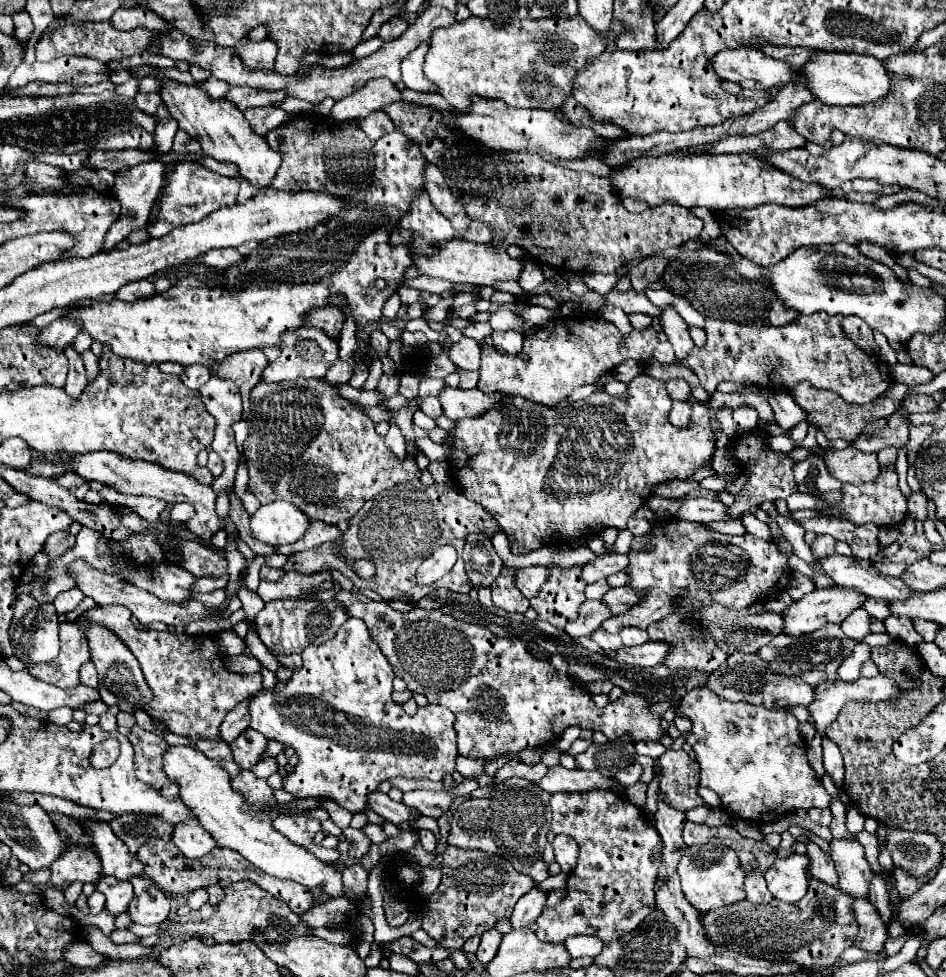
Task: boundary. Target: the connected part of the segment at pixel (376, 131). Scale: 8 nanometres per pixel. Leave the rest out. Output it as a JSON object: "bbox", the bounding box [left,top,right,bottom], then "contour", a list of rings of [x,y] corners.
{"bbox":[357,110,394,142],"contour":[[[381,110],[374,111],[366,118],[358,119],[357,122],[360,128],[364,130],[364,134],[370,136],[372,142],[376,142],[380,136],[384,136],[384,134],[394,130],[394,124],[390,117]]]}

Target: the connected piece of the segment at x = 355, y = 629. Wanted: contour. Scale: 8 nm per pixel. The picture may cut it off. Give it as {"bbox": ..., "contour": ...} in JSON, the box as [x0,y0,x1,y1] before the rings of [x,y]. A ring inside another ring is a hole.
{"bbox":[250,618,458,814],"contour":[[[348,618],[332,640],[304,648],[302,666],[292,672],[288,682],[278,680],[276,688],[262,688],[250,698],[250,728],[264,734],[268,740],[278,740],[294,748],[300,756],[294,774],[286,774],[284,778],[286,792],[296,798],[326,796],[356,814],[358,810],[364,810],[368,794],[376,792],[384,780],[402,776],[438,782],[456,770],[458,750],[454,714],[444,706],[428,704],[426,714],[408,716],[402,706],[392,700],[392,680],[392,666],[368,634],[366,624],[360,618]]]}

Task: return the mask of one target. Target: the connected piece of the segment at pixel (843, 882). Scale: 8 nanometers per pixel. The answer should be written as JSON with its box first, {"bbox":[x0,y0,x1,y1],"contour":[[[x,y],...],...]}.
{"bbox":[832,840,872,898],"contour":[[[832,840],[832,860],[838,870],[838,888],[852,898],[866,898],[868,886],[872,882],[870,864],[864,858],[864,848],[860,842],[852,840]]]}

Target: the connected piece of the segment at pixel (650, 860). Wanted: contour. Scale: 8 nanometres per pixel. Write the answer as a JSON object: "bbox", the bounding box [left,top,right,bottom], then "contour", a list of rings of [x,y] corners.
{"bbox":[536,790,662,942],"contour":[[[590,790],[572,794],[552,794],[552,832],[568,834],[584,846],[578,854],[578,864],[568,876],[566,898],[554,908],[544,908],[536,918],[536,936],[544,942],[564,942],[574,934],[592,934],[604,942],[612,942],[628,932],[632,932],[640,922],[654,910],[654,878],[662,862],[662,840],[656,828],[638,814],[638,808],[628,802],[624,794],[610,790]]]}

